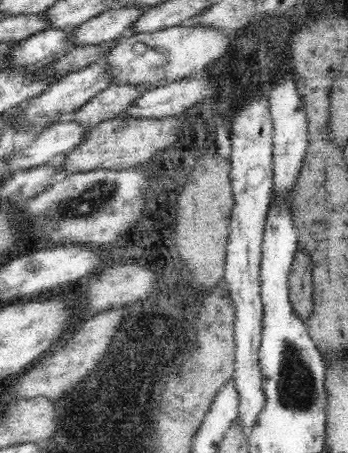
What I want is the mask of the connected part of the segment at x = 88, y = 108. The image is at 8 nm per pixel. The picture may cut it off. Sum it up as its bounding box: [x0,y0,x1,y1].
[69,84,154,126]

